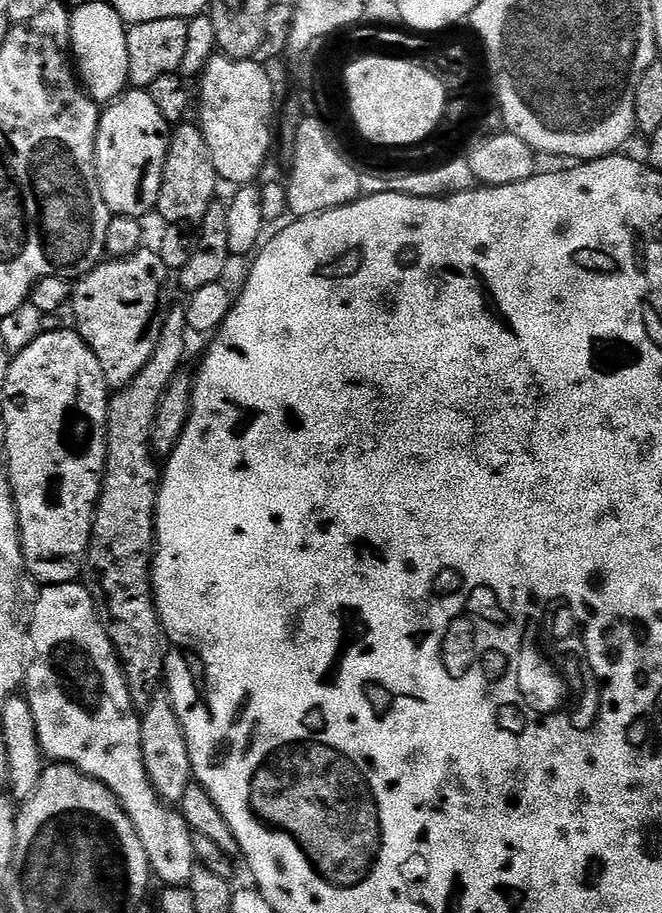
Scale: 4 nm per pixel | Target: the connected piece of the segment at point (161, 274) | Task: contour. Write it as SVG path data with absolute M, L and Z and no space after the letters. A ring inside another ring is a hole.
M141 250L132 256L105 259L87 276L75 281L70 301L72 316L76 319L75 331L92 347L92 352L105 369L124 372L135 362L136 356L147 358L152 355L154 336L153 333L151 336L144 332L144 328L150 327L156 320L156 311L160 308L160 291L168 276L170 270L162 262L159 251ZM123 331L128 336L141 335L141 344L131 348L124 341Z

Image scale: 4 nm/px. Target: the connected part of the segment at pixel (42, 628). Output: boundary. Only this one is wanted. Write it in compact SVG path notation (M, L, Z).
M73 582L71 584L49 584L39 589L36 605L32 607L32 665L28 668L28 679L26 681L26 699L34 716L34 726L37 727L37 739L40 749L49 761L61 764L73 764L79 772L85 772L90 778L102 782L120 800L120 805L126 810L130 822L134 822L134 830L138 830L138 838L142 838L142 850L146 850L148 867L161 880L164 886L186 886L192 877L192 871L198 867L196 851L194 850L194 835L192 828L186 822L186 818L175 807L169 806L161 800L150 778L146 774L146 766L142 758L142 730L140 729L141 713L132 706L132 698L128 689L128 679L124 676L124 667L120 664L120 658L116 655L116 648L104 628L104 620L98 611L91 592L83 583Z

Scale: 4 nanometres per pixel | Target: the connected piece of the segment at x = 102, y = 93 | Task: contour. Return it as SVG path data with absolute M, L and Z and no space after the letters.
M111 3L84 4L72 12L71 55L78 61L78 76L89 96L107 106L129 87L128 28Z

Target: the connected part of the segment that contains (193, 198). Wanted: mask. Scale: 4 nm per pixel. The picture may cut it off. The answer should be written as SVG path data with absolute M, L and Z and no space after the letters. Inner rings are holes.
M185 122L175 125L168 145L168 161L164 167L162 190L155 211L172 226L188 226L191 220L200 222L217 199L218 177L214 170L214 158L210 158L210 146L206 144L199 123Z

